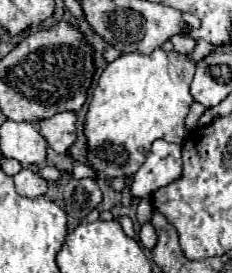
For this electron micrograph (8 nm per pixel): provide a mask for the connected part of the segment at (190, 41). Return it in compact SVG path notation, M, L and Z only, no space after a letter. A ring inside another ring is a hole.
M178 34L178 36L172 36L170 38L172 44L174 44L174 50L182 52L182 54L190 54L194 48L196 48L196 40L192 36L186 36L186 34Z

